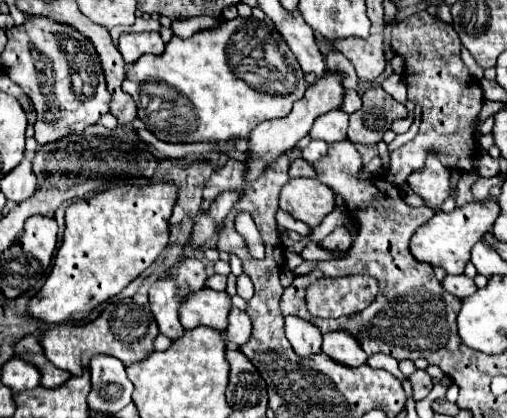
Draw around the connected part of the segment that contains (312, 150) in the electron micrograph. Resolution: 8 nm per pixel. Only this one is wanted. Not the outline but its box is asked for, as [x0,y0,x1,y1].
[302,143,328,163]

